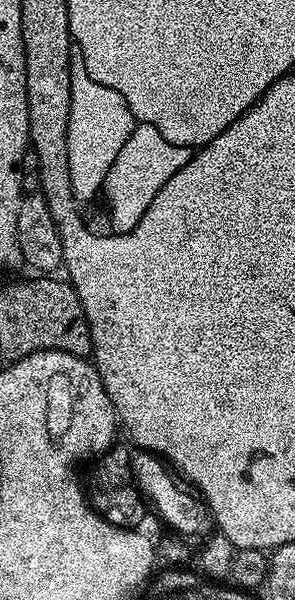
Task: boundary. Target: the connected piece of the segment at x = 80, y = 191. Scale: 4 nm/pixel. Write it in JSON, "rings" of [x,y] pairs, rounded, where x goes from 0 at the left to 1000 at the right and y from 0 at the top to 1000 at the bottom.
{"rings":[[[258,90],[237,110],[237,197],[224,210],[224,258],[237,263],[237,310],[244,328],[261,337],[312,333],[353,318],[353,298],[386,275],[403,250],[424,242],[431,230],[464,210],[461,193],[427,177],[427,163],[400,157],[400,150],[373,150],[373,143],[346,143],[346,137],[319,137],[292,117],[292,103]]]}

